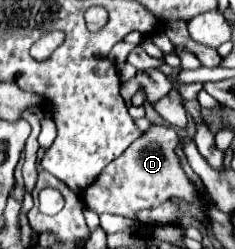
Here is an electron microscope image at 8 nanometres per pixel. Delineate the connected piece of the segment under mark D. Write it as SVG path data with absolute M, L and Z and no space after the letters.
M154 124L142 138L138 138L128 152L116 158L112 164L104 168L104 172L96 178L96 182L82 192L82 202L98 212L98 214L120 214L126 218L134 218L136 210L154 208L166 200L184 200L192 202L198 198L198 190L186 178L180 168L178 156L174 154L174 136L176 130L172 126Z

